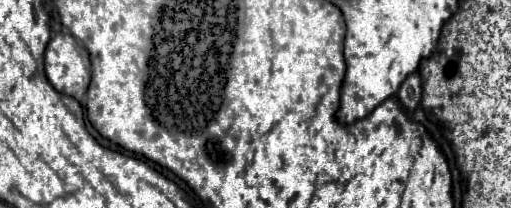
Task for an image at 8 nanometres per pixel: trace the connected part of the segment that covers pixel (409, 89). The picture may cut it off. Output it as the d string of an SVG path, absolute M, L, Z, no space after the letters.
M417 71L411 73L411 75L407 75L407 79L405 79L405 81L401 83L401 87L399 87L397 97L399 97L399 101L403 103L405 109L415 111L415 107L417 107L419 101L421 101L421 77L419 77Z

